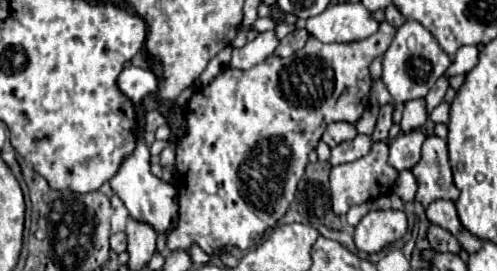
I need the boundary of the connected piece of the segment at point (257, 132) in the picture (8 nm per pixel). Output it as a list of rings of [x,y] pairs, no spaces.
[[[382,22],[378,32],[364,42],[324,44],[310,38],[304,50],[298,50],[290,58],[268,56],[250,70],[224,68],[212,84],[198,88],[186,106],[188,132],[176,150],[180,222],[166,240],[168,248],[190,252],[190,246],[198,244],[206,254],[214,254],[228,246],[240,250],[256,246],[264,238],[264,232],[274,228],[288,212],[308,164],[308,152],[320,142],[326,124],[338,120],[356,124],[360,120],[370,100],[372,78],[368,66],[376,56],[386,52],[392,36],[394,28]]]

